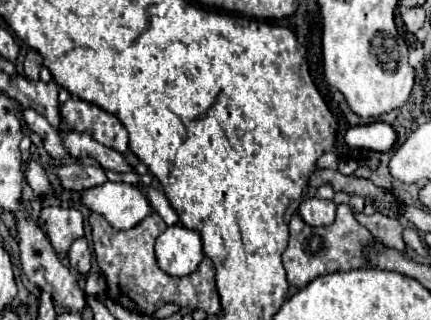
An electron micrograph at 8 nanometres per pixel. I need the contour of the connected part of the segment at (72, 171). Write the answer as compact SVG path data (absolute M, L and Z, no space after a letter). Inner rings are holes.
M80 163L60 165L54 169L54 173L62 181L62 187L74 189L74 191L104 185L108 181L106 171L102 167L94 167L94 165L80 165Z

